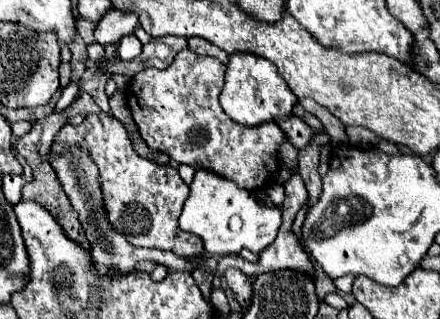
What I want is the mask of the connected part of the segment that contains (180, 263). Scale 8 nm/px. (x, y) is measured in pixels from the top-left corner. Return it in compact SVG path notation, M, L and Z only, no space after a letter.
M71 146L69 150L65 150L61 154L53 154L53 150L49 150L49 162L51 162L53 170L57 172L61 188L67 194L73 212L77 212L77 216L79 216L85 238L91 242L91 258L97 268L97 276L107 276L111 268L115 268L119 274L129 274L135 270L135 264L141 260L159 262L159 264L167 266L169 270L187 270L187 272L193 270L193 266L185 258L179 258L173 252L131 246L125 240L125 236L121 236L113 230L113 226L109 224L109 218L107 218L105 204L103 204L103 194L101 194L101 184L99 184L99 168L91 160L87 150L81 150L79 146Z

